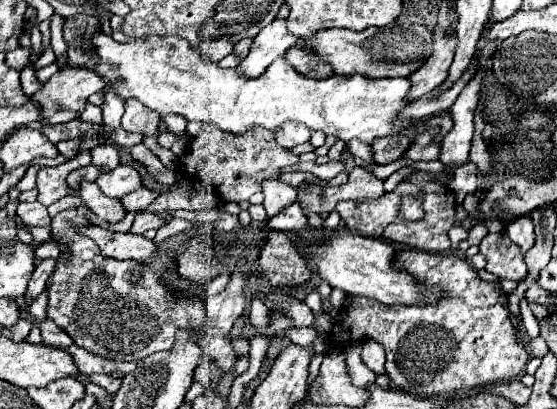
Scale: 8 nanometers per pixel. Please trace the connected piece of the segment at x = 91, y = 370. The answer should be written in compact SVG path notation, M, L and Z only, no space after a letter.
M72 344L66 352L74 358L74 364L78 366L78 372L80 372L80 374L100 374L100 372L114 372L114 370L120 370L120 372L126 372L126 374L128 374L128 372L134 370L134 364L102 360L100 356L90 354L90 352L82 350L82 348L76 346L76 344Z

